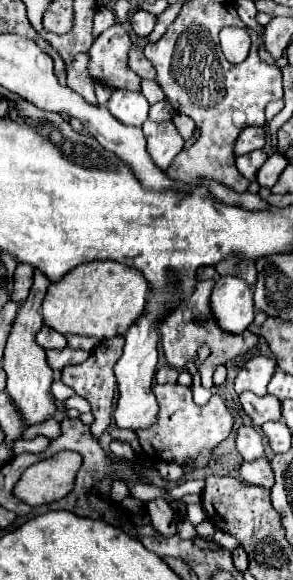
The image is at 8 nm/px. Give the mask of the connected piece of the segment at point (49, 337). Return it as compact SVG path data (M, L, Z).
M43 326L43 328L37 332L37 344L39 344L41 348L45 348L45 350L49 350L49 348L59 350L59 348L65 348L65 346L67 346L67 340L65 340L65 336L59 334L57 330L49 330L49 326Z

